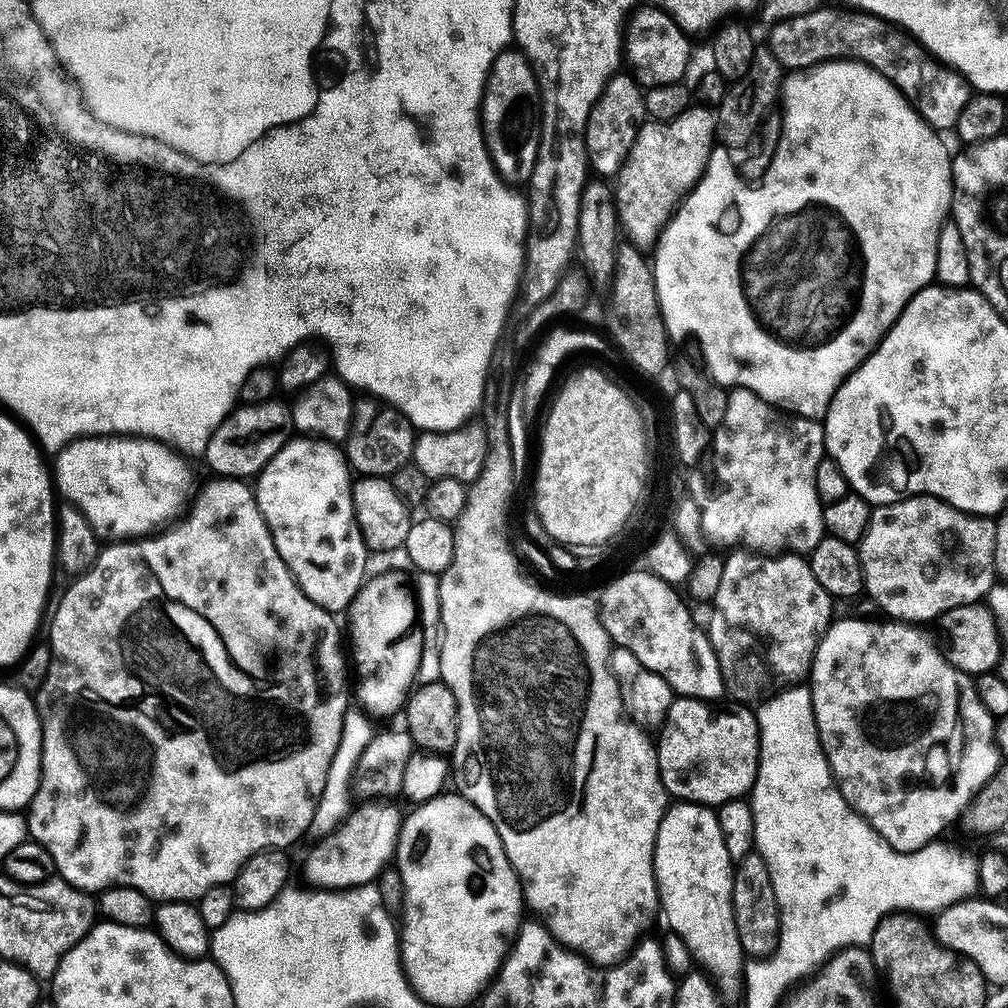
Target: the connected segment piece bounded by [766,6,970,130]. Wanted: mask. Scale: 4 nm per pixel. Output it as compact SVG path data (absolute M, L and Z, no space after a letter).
M821 6L813 12L779 20L777 24L773 24L767 29L768 41L766 41L766 47L768 51L774 54L774 58L780 63L781 69L784 70L809 68L810 65L820 64L823 60L839 60L841 58L860 60L863 64L870 64L874 70L881 72L902 95L911 100L913 108L920 113L922 119L931 128L937 130L955 129L958 118L962 114L970 95L970 85L964 79L963 74L941 62L920 41L895 23L889 22L881 16L874 16L870 12L849 11L839 12L836 8Z

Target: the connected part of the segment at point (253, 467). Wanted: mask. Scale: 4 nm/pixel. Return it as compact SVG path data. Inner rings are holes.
M280 398L244 402L233 407L232 411L219 426L212 431L207 446L202 453L203 459L208 459L208 464L213 468L215 475L220 478L252 478L268 465L270 458L286 443L284 431L292 424L292 410L287 403L283 404Z

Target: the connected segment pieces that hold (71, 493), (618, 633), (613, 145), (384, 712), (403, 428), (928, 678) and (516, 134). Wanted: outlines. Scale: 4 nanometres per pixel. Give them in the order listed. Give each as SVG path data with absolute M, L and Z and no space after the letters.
M104 434L99 438L85 438L82 440L75 440L72 444L67 444L59 452L55 453L54 460L56 460L56 472L54 468L54 484L60 492L65 496L67 503L71 507L77 508L78 511L86 518L86 522L90 522L90 526L95 530L96 535L104 542L128 542L133 538L144 538L149 534L155 533L157 530L163 529L171 516L176 516L184 507L187 509L188 495L192 492L192 468L186 461L180 457L179 451L173 450L169 445L165 444L163 440L156 440L153 438L137 438L132 434Z
M650 570L643 571L621 571L620 583L612 585L604 596L604 620L613 645L630 650L642 666L657 672L677 697L719 701L716 699L725 695L726 685L707 631L696 625L691 610L684 605L685 597L680 597L675 587Z
M617 74L609 78L600 97L592 103L584 135L589 157L595 158L591 161L590 168L597 177L615 177L620 171L620 165L628 157L630 146L634 146L634 138L639 134L640 125L645 120L644 92L641 85L628 74Z
M380 572L377 576L369 575L360 585L360 593L348 605L347 616L346 636L347 639L348 636L352 639L350 660L351 663L352 660L356 663L356 676L360 679L359 707L373 717L388 716L391 712L399 713L403 709L410 695L410 689L416 680L416 671L424 649L424 630L420 627L418 619L418 605L413 585L408 585L407 578L400 572Z
M379 398L357 399L352 405L352 421L346 441L346 459L353 473L360 476L391 477L412 458L414 429L404 415Z
M840 620L828 625L828 631L825 632L824 637L820 639L820 645L816 651L816 657L812 663L812 670L810 673L810 687L812 689L812 705L814 706L814 718L816 719L816 725L818 726L818 734L820 735L820 741L822 742L822 750L826 754L828 759L828 765L832 768L832 777L836 780L836 785L840 787L840 793L846 798L846 802L859 814L866 823L875 830L875 832L881 836L887 844L894 850L899 852L916 852L920 848L926 847L926 845L933 843L937 839L936 836L943 828L948 828L957 823L960 819L961 812L964 811L964 807L969 804L974 798L974 794L978 791L983 784L985 784L992 775L996 773L996 769L1000 767L1002 763L1002 757L1000 754L1000 748L996 744L996 727L994 725L994 717L988 713L986 706L982 706L982 702L978 698L978 690L974 683L973 677L969 676L967 672L958 670L954 666L950 666L947 655L943 651L940 652L932 645L932 640L924 632L919 632L919 627L913 626L908 622L888 622L892 624L879 624L876 620Z
M502 51L492 63L480 98L480 128L484 131L488 157L500 179L512 186L527 182L534 170L540 141L540 88L523 52Z

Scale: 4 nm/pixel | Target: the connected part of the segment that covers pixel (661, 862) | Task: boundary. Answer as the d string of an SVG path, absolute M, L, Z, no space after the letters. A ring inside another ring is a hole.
M673 803L664 813L662 826L658 826L652 865L656 867L660 912L672 927L669 928L671 935L686 942L693 961L711 977L717 993L725 1001L739 1001L746 957L738 938L732 905L734 861L726 854L719 815L703 804Z

